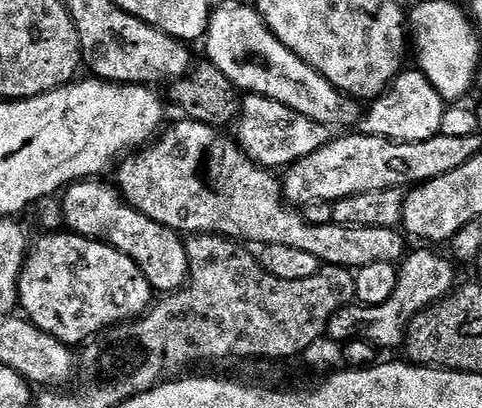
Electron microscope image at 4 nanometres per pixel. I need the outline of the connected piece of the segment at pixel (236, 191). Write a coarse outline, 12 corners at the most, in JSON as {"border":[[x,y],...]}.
{"border":[[180,118],[119,161],[126,204],[181,234],[404,259],[395,227],[311,224],[219,127]]}

